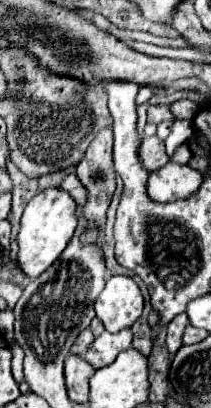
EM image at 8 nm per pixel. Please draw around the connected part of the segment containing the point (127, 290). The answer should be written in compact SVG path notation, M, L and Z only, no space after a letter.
M109 276L103 292L95 302L97 318L109 332L131 328L133 322L143 314L145 300L131 276Z

